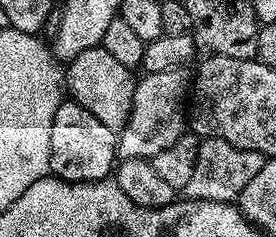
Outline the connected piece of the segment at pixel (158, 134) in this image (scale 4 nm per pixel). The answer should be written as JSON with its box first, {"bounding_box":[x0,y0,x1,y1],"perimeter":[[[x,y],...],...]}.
{"bounding_box":[117,68,189,161],"perimeter":[[[182,68],[153,74],[146,72],[144,78],[136,82],[127,125],[118,134],[117,152],[121,159],[151,161],[159,153],[175,145],[175,141],[186,132],[189,96],[189,75],[186,73]]]}

